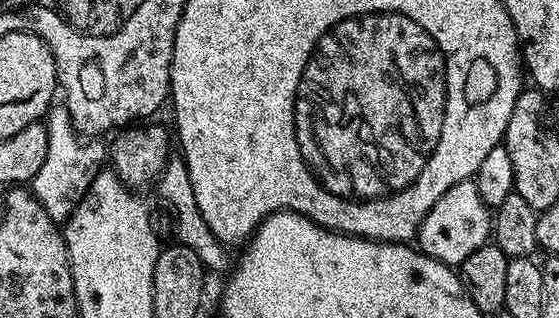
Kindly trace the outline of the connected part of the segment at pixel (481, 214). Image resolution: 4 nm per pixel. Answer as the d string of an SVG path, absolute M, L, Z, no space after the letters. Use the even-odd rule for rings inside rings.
M475 181L454 184L454 188L442 192L442 196L438 196L438 204L426 212L426 220L422 220L418 231L418 249L434 260L453 268L459 267L470 252L489 241L493 217L493 211L482 200Z

